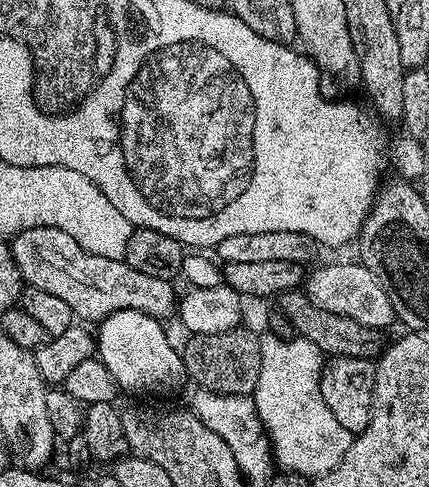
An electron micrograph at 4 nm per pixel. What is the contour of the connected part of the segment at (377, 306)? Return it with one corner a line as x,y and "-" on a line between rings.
325,265
303,281
304,292
321,309
335,311
335,315
347,315
347,319
355,319
355,323
363,323
372,329
388,330
389,324
395,321
391,299
387,299
387,291
379,279
366,265

